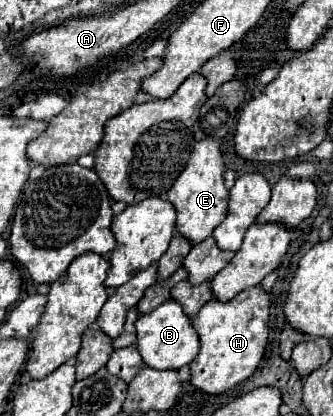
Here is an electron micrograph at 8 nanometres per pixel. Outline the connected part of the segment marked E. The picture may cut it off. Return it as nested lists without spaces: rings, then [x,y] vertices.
[[[203,139],[195,143],[191,159],[187,161],[187,167],[183,169],[183,173],[177,177],[177,181],[167,193],[167,201],[171,201],[171,205],[177,211],[175,229],[191,245],[197,245],[203,239],[207,239],[213,233],[213,229],[225,219],[229,191],[223,185],[223,169],[225,167],[223,167],[219,143],[215,139]]]

